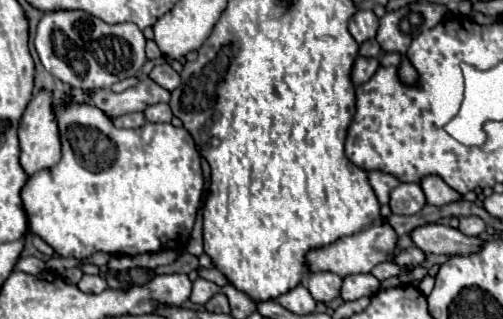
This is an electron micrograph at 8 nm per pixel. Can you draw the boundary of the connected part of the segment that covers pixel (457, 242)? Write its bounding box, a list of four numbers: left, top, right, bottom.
[410,224,482,256]

